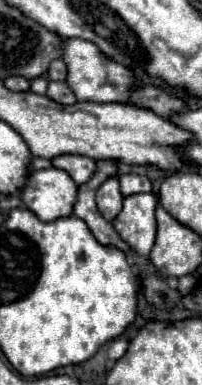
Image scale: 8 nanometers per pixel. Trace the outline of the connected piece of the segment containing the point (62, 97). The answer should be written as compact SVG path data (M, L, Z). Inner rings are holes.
M49 82L47 96L53 98L53 102L63 104L63 106L71 106L71 104L77 102L75 94L71 92L71 88L69 88L65 82Z

